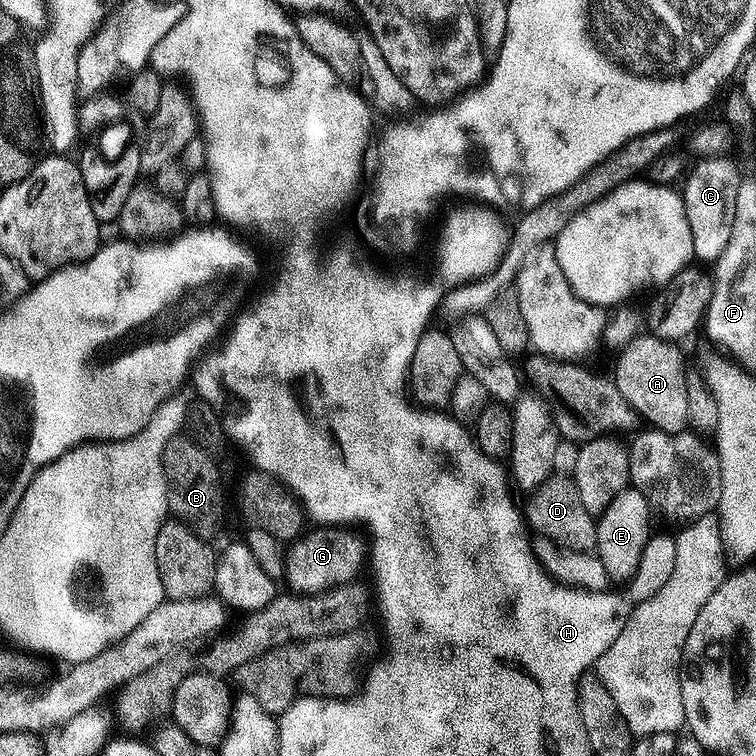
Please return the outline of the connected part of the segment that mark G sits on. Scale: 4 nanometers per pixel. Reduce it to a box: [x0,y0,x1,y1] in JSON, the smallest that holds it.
[284,526,366,596]

